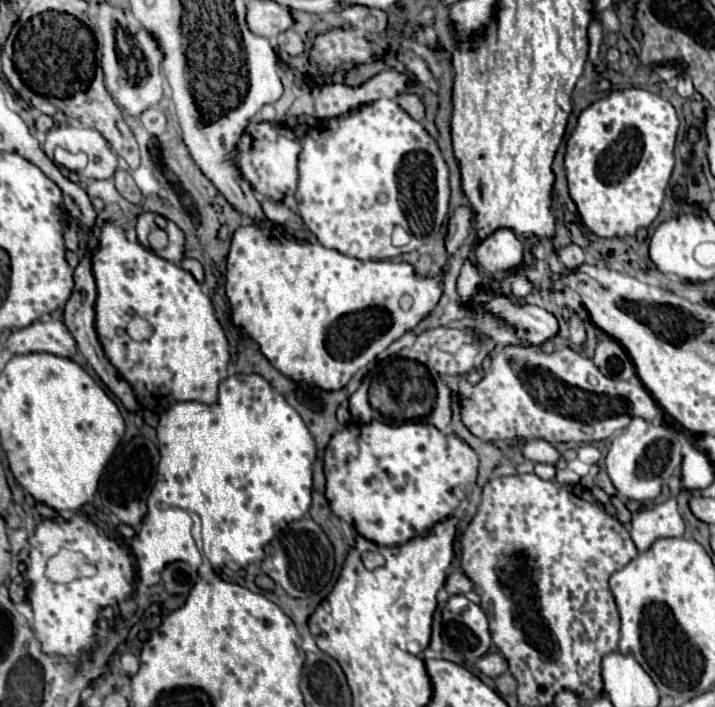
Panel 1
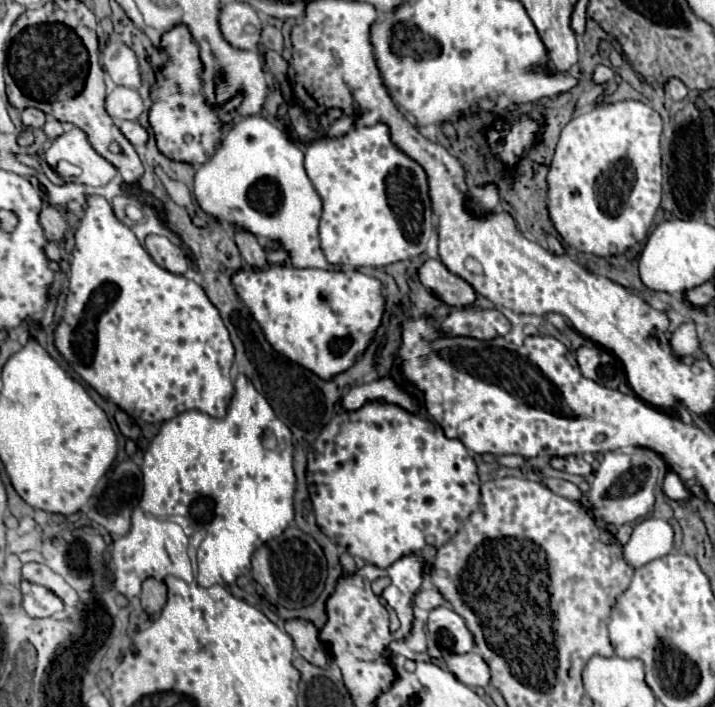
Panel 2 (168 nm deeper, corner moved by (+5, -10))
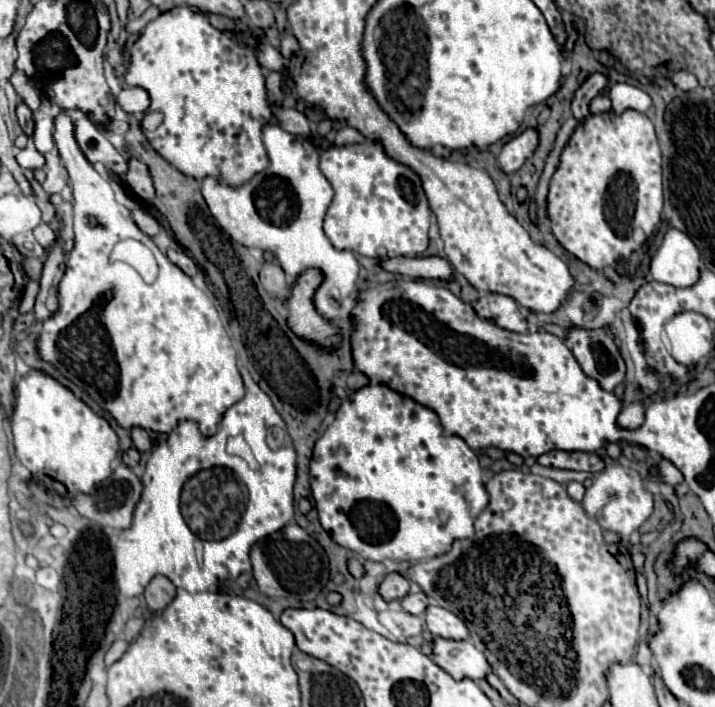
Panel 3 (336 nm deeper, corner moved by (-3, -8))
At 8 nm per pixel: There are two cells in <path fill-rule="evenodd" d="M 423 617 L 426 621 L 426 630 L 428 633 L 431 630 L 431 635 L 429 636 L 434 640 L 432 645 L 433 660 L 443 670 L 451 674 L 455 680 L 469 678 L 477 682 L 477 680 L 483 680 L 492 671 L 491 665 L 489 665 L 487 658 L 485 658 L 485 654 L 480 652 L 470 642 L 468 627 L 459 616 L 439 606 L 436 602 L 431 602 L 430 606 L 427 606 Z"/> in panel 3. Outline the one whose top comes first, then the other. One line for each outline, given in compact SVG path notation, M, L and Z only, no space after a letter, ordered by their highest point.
M436 602L427 606L425 615L426 630L431 630L431 638L438 637L444 640L462 641L469 639L469 630L466 623L459 616L450 612Z
M434 637L433 640L433 660L455 680L469 678L477 682L492 671L485 654L470 639L451 641Z

